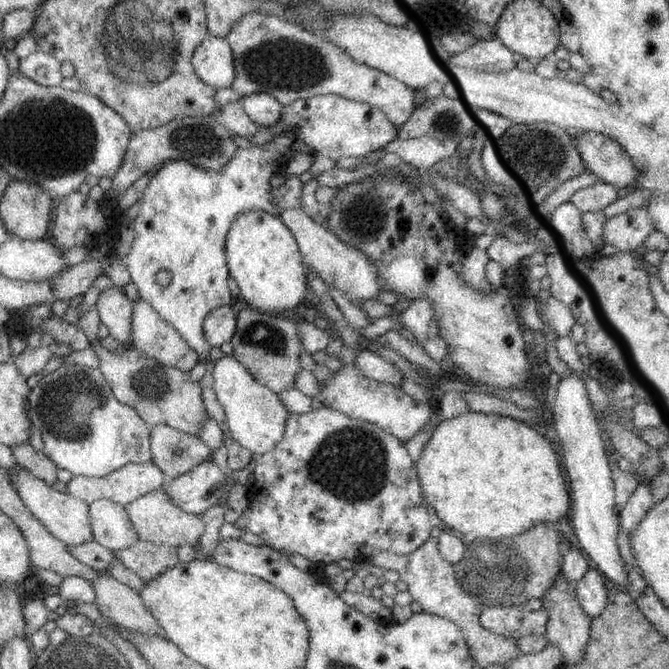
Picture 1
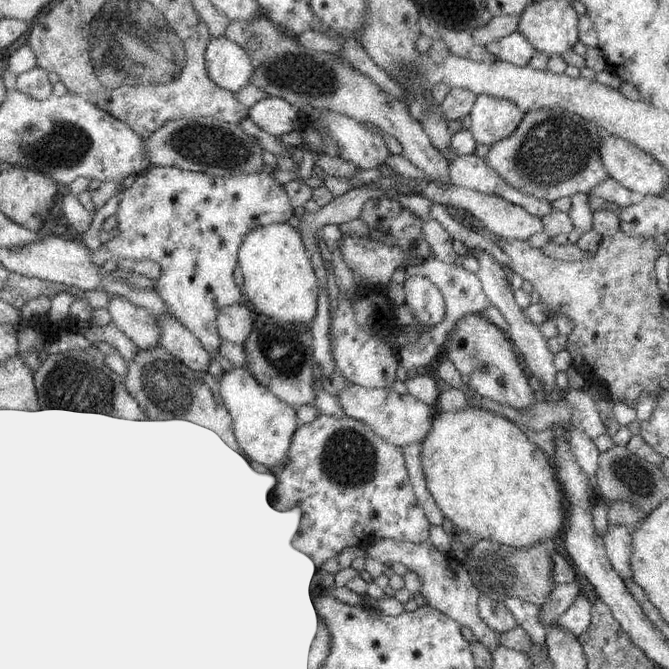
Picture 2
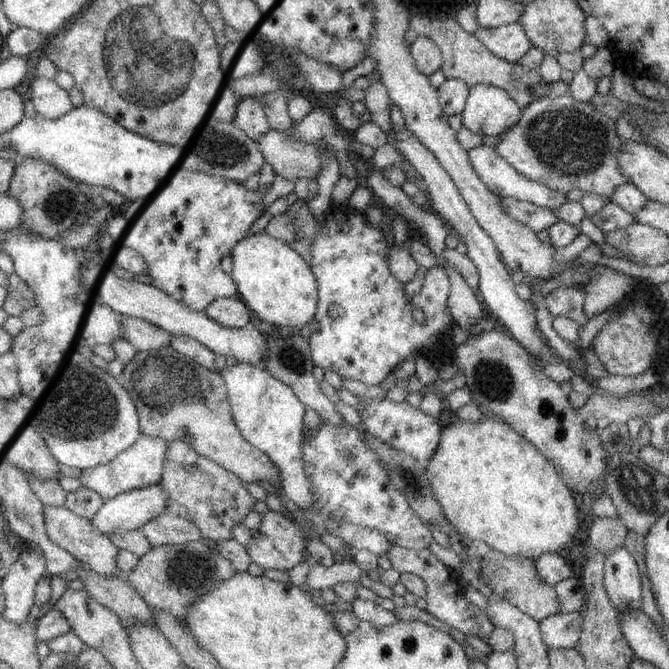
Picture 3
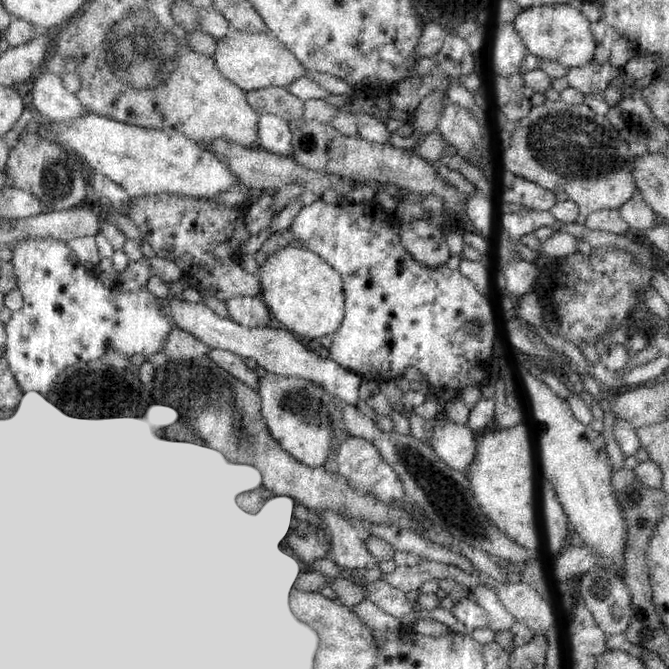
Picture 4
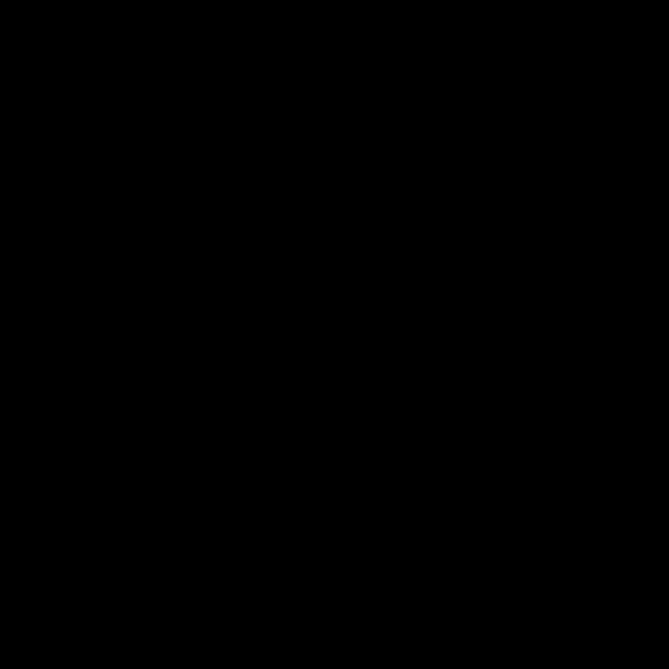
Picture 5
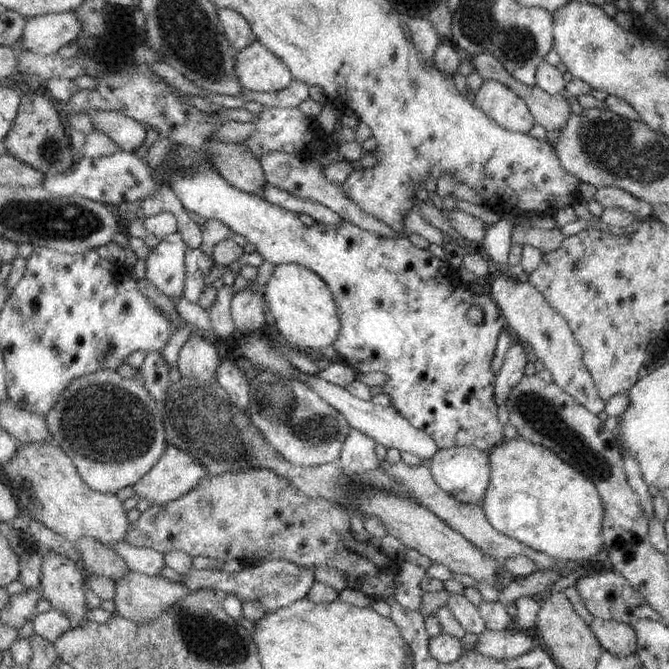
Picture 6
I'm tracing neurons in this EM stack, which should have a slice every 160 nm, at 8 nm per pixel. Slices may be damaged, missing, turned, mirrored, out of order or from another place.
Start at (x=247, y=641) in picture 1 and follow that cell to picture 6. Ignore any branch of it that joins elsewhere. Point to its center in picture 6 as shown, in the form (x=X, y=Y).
(x=328, y=655)

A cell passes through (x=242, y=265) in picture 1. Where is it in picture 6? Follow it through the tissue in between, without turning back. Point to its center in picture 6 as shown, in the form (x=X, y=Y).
(x=303, y=303)

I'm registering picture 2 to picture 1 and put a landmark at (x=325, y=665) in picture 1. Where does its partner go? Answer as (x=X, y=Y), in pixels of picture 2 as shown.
(x=325, y=664)

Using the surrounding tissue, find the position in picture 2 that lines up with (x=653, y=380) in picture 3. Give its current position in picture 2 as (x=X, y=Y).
(x=645, y=380)

